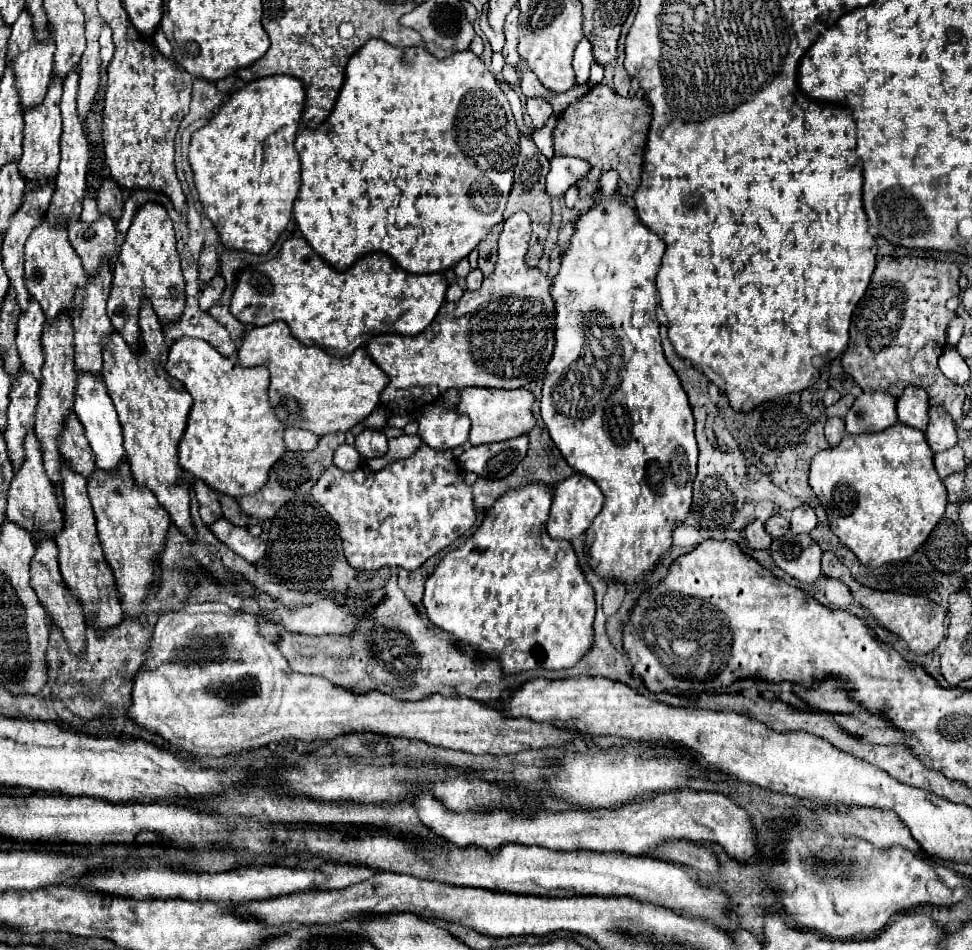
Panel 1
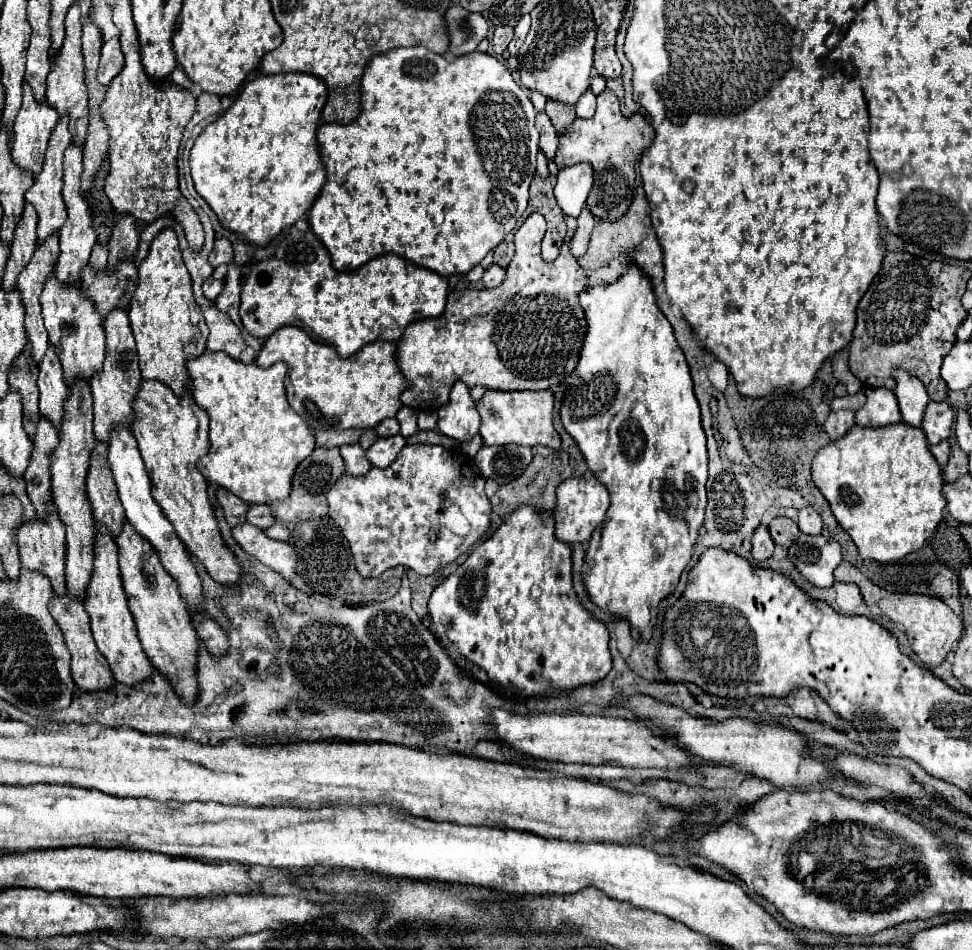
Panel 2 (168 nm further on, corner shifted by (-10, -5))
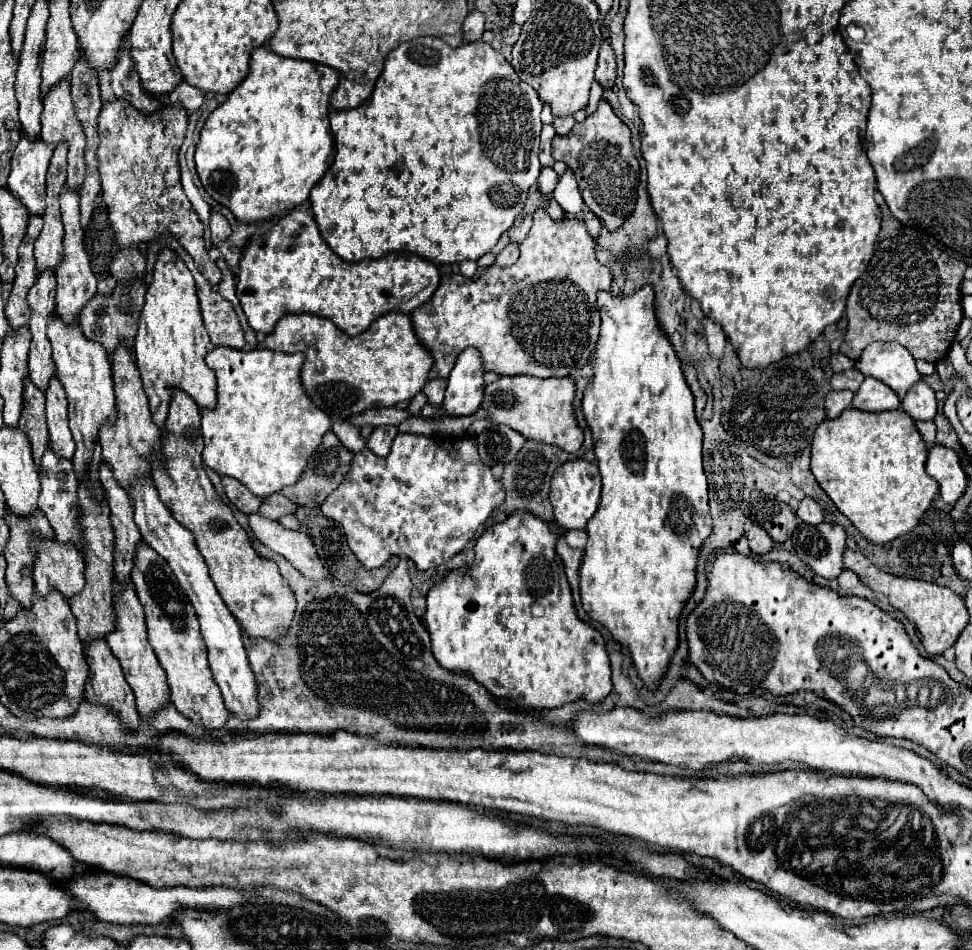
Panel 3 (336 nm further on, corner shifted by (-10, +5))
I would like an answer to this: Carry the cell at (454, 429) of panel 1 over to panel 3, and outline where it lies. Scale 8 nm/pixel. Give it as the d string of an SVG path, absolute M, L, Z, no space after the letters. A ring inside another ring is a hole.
M466 348L448 376L446 398L442 410L448 416L468 416L474 414L484 396L484 366L482 356L474 348Z

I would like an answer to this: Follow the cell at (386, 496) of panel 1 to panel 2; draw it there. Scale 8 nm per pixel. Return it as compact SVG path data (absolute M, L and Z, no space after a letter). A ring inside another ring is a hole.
M408 444L402 448L402 452L398 454L398 458L384 470L380 468L370 468L368 474L364 476L350 476L350 474L342 474L336 484L328 490L328 516L336 520L336 524L340 526L342 534L346 536L348 544L350 544L350 550L352 550L352 556L354 556L354 562L356 562L356 568L358 572L364 576L364 578L374 578L374 576L380 576L382 572L394 568L394 566L404 566L404 568L410 568L422 576L432 576L436 570L440 570L442 566L454 562L462 552L466 552L488 528L490 528L490 502L488 502L488 496L484 494L484 478L480 474L476 474L470 466L470 462L456 454L454 450L450 448L444 448L444 446L424 446L424 444Z

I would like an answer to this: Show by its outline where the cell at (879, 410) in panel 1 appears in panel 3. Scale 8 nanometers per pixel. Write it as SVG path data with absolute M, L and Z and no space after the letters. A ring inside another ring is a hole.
M866 376L862 386L858 388L858 392L854 394L852 406L858 410L864 410L864 412L882 412L882 410L900 408L900 398L884 382L876 380L872 376Z

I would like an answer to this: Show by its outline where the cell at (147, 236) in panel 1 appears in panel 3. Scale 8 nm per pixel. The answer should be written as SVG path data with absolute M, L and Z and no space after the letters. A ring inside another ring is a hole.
M162 250L154 266L154 280L146 292L146 304L138 322L134 356L144 392L148 396L150 414L154 418L154 424L158 424L164 434L164 422L170 406L168 402L172 400L174 388L190 394L200 408L216 406L216 378L214 372L204 364L208 346L210 340L202 322L194 278L172 250Z

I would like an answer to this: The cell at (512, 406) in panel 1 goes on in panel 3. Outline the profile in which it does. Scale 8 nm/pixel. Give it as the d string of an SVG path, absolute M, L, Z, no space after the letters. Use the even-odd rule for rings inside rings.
M502 376L498 382L484 388L484 402L492 416L492 422L506 424L520 432L524 438L532 438L544 444L554 444L566 452L576 452L582 446L584 432L578 426L574 414L574 394L576 384L572 378L534 378L534 376Z

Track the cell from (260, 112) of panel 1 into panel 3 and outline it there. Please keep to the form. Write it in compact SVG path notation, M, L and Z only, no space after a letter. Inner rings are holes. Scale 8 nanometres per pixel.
M266 46L256 48L252 52L250 72L246 80L228 94L228 100L208 116L202 128L194 158L206 192L216 202L230 208L232 214L244 224L270 220L274 214L292 210L306 202L310 190L330 166L334 138L328 126L328 112L330 94L338 86L338 80L340 72L330 66L284 58Z

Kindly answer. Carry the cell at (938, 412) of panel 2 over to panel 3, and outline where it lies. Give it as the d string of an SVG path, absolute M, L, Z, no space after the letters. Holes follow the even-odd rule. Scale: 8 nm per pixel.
M918 380L914 390L908 390L906 398L902 398L902 408L914 420L932 420L936 416L934 390L924 380Z

